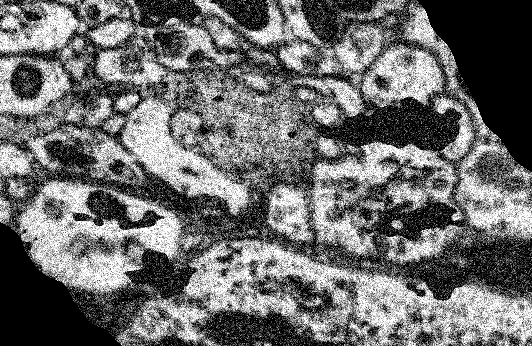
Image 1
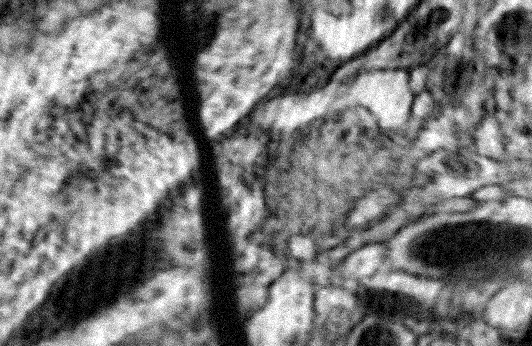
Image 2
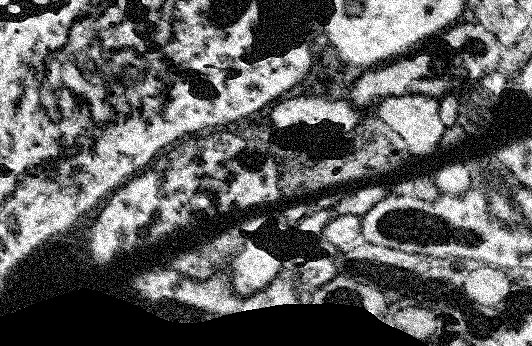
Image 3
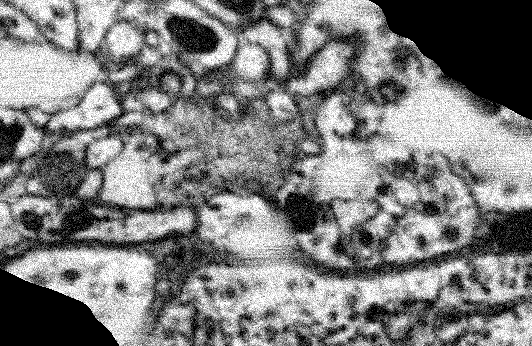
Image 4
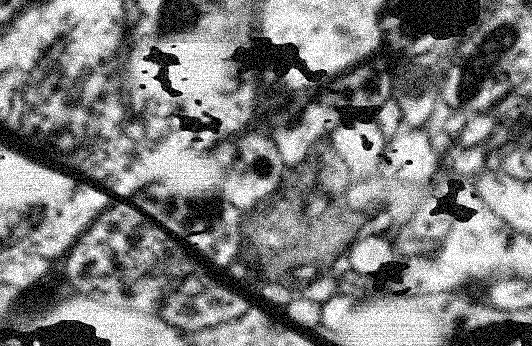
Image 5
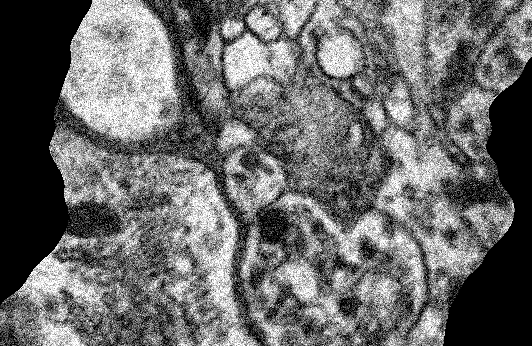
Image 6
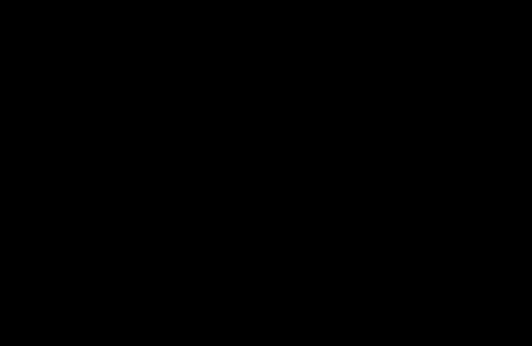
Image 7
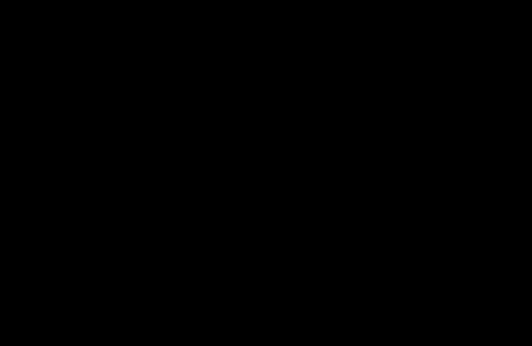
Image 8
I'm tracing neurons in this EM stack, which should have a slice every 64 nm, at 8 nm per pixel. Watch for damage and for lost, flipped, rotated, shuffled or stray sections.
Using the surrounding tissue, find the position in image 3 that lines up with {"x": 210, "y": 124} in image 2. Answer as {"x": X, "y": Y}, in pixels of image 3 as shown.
{"x": 232, "y": 104}

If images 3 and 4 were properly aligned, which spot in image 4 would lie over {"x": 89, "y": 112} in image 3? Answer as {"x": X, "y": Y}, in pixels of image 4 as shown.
{"x": 411, "y": 337}

